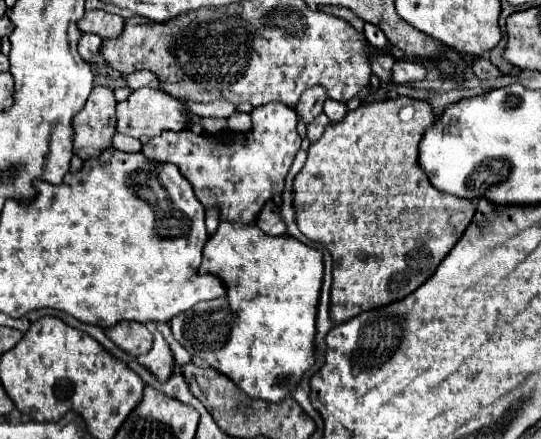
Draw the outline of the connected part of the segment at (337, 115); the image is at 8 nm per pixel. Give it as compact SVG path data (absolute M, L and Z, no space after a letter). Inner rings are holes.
M328 99L326 103L324 103L324 113L328 115L328 119L330 121L338 121L338 119L342 119L344 115L346 115L346 105L344 103L340 103L340 101L336 101L336 99Z

